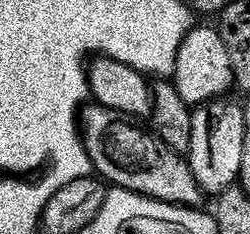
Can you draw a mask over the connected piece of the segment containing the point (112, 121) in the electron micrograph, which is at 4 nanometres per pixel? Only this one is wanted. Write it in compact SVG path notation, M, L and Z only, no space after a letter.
M98 105L84 106L81 112L81 134L92 168L96 172L100 171L98 174L112 188L132 191L164 204L172 203L175 207L202 208L205 193L197 177L193 177L190 162L167 147L157 134L150 130L142 131L139 127L142 126L128 121L115 111Z

